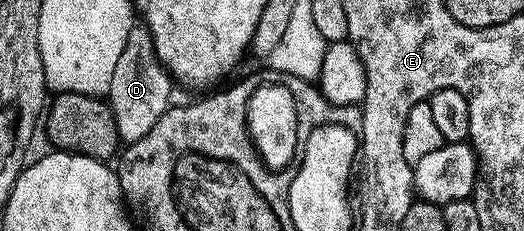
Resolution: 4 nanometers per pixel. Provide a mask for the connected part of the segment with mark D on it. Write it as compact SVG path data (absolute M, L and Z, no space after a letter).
M137 25L129 33L129 42L125 45L120 60L117 61L117 69L113 69L111 88L106 93L120 140L124 144L130 145L141 141L141 137L145 137L145 133L149 133L149 129L157 125L159 118L172 106L171 86L173 80L167 68L155 55L151 34L147 32L146 27Z

